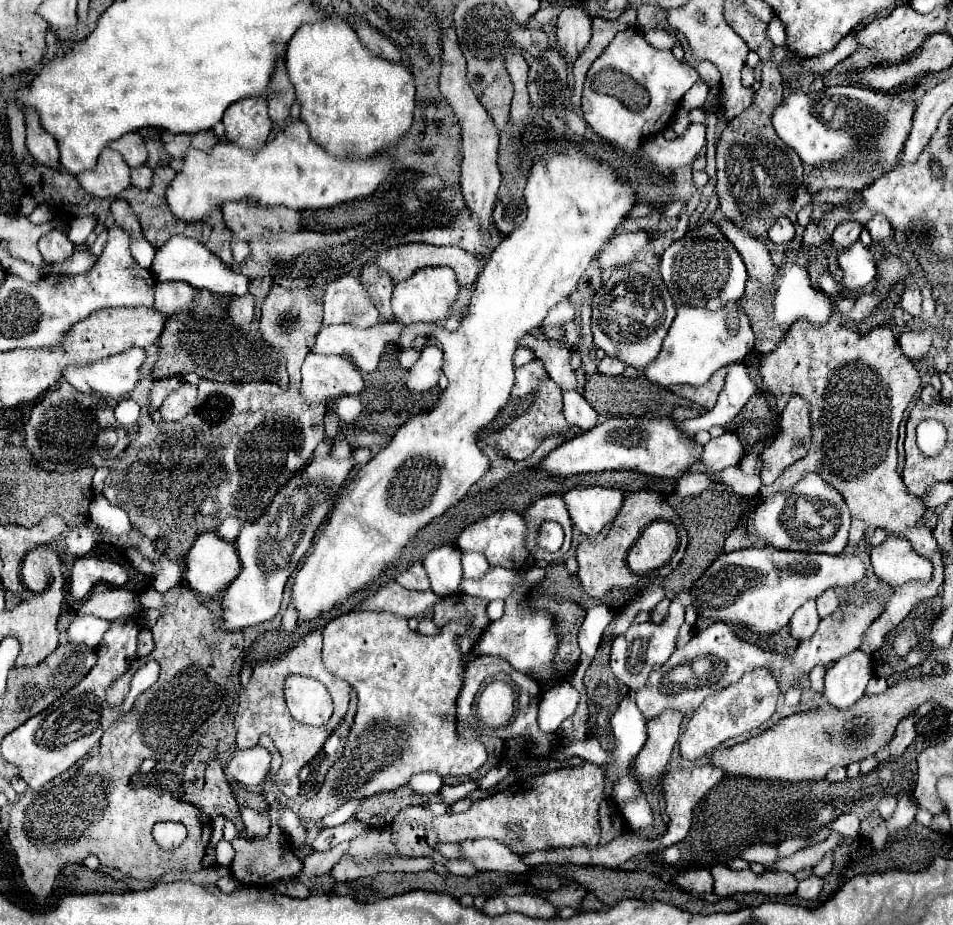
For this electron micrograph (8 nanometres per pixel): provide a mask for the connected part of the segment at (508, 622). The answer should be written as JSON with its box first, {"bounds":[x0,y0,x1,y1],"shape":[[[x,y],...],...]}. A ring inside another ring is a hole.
{"bounds":[475,587,557,687],"shape":[[[519,587],[515,595],[505,601],[505,613],[499,621],[493,621],[475,645],[477,655],[495,655],[509,661],[521,673],[533,673],[545,687],[551,687],[553,679],[553,657],[557,649],[555,621],[547,611],[523,609],[521,601],[527,595],[527,587]]]}

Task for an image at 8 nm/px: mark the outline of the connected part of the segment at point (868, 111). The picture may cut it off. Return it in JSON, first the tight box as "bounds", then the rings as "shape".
{"bounds":[773,85,915,169],"shape":[[[843,85],[827,87],[819,95],[809,97],[803,91],[791,93],[773,113],[773,127],[777,135],[797,151],[805,165],[837,163],[853,159],[859,149],[869,149],[871,161],[881,169],[891,169],[903,149],[911,131],[911,117],[915,101],[903,101],[897,95],[871,91],[867,87]]]}

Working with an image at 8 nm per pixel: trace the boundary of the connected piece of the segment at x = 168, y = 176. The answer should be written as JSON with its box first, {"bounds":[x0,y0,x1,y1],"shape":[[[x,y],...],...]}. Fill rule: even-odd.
{"bounds":[121,167,203,247],"shape":[[[157,167],[157,169],[153,171],[153,185],[151,185],[149,189],[141,191],[141,189],[137,189],[137,187],[127,187],[127,189],[123,191],[123,195],[121,195],[121,197],[125,197],[125,201],[131,205],[131,211],[135,213],[135,217],[139,219],[145,239],[151,241],[155,247],[161,247],[165,241],[169,241],[169,239],[171,239],[173,235],[177,235],[177,233],[203,235],[203,229],[201,229],[199,223],[183,223],[183,221],[177,221],[177,219],[171,215],[171,211],[169,211],[169,207],[167,207],[167,203],[165,203],[165,189],[167,189],[167,185],[171,183],[173,177],[175,177],[175,171],[173,171],[171,167]]]}

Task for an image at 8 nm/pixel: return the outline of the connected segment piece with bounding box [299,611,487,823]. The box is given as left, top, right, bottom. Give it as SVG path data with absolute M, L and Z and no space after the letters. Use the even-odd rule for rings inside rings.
M351 611L325 625L323 663L335 677L345 679L357 691L359 707L343 757L329 769L319 793L301 805L299 817L317 823L351 799L365 799L381 791L395 791L415 773L435 771L441 777L463 777L471 775L485 763L485 745L481 741L459 741L455 731L455 701L463 685L463 653L459 651L455 637L467 627L467 619L451 621L439 635L425 637L411 631L405 617L375 611Z

